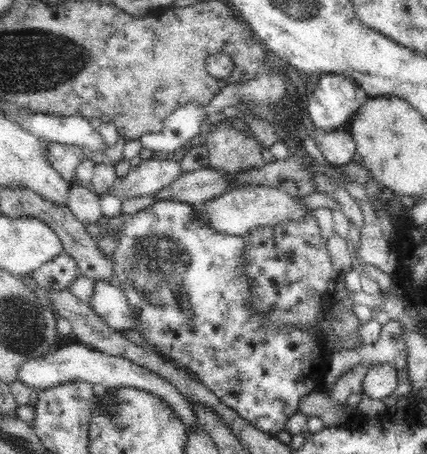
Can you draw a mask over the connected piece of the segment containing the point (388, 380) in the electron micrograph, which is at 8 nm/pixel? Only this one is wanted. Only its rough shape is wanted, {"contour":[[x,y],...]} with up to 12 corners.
{"contour":[[374,364],[361,393],[377,400],[399,384],[392,364]]}

